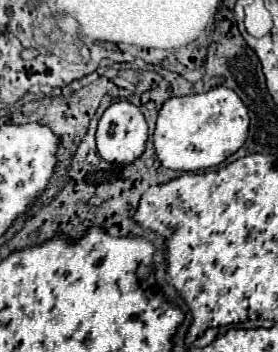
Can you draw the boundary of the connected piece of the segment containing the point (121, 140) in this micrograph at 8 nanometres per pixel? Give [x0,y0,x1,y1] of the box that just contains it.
[96,101,148,163]

